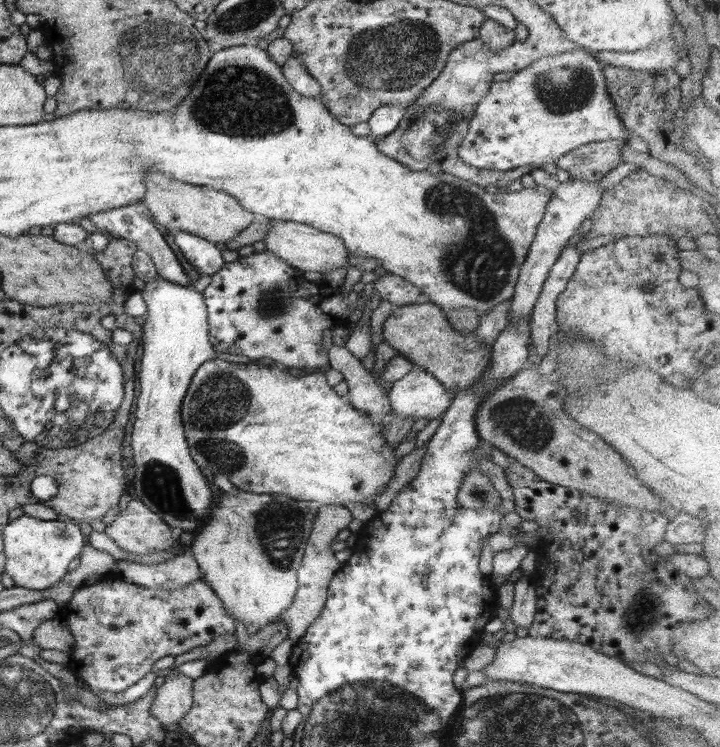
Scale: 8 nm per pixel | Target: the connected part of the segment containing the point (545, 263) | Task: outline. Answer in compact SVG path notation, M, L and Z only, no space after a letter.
M570 178L568 182L561 182L558 188L553 191L552 198L548 201L544 216L538 230L535 232L534 240L529 248L526 260L520 268L518 280L514 288L514 294L510 309L508 309L508 322L524 320L532 316L532 310L542 292L542 286L548 278L550 270L560 251L566 247L568 241L576 230L580 228L586 218L590 218L600 204L604 189L600 185L601 180L578 180Z

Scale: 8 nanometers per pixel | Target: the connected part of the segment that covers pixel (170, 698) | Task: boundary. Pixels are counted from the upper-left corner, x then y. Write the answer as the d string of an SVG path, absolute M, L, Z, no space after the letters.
M178 665L167 674L162 686L156 690L150 714L162 724L166 731L168 726L178 724L193 705L192 683L194 679L182 674Z

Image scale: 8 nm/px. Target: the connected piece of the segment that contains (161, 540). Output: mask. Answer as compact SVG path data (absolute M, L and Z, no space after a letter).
M132 500L116 520L106 526L104 533L128 553L168 551L177 541L171 527L155 513L140 500Z

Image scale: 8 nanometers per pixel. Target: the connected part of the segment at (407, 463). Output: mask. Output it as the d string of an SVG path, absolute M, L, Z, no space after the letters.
M428 441L420 447L416 446L410 454L406 454L397 462L393 471L393 481L373 500L376 511L386 511L392 500L397 498L398 494L418 475L421 457L426 453L426 449L428 449Z

